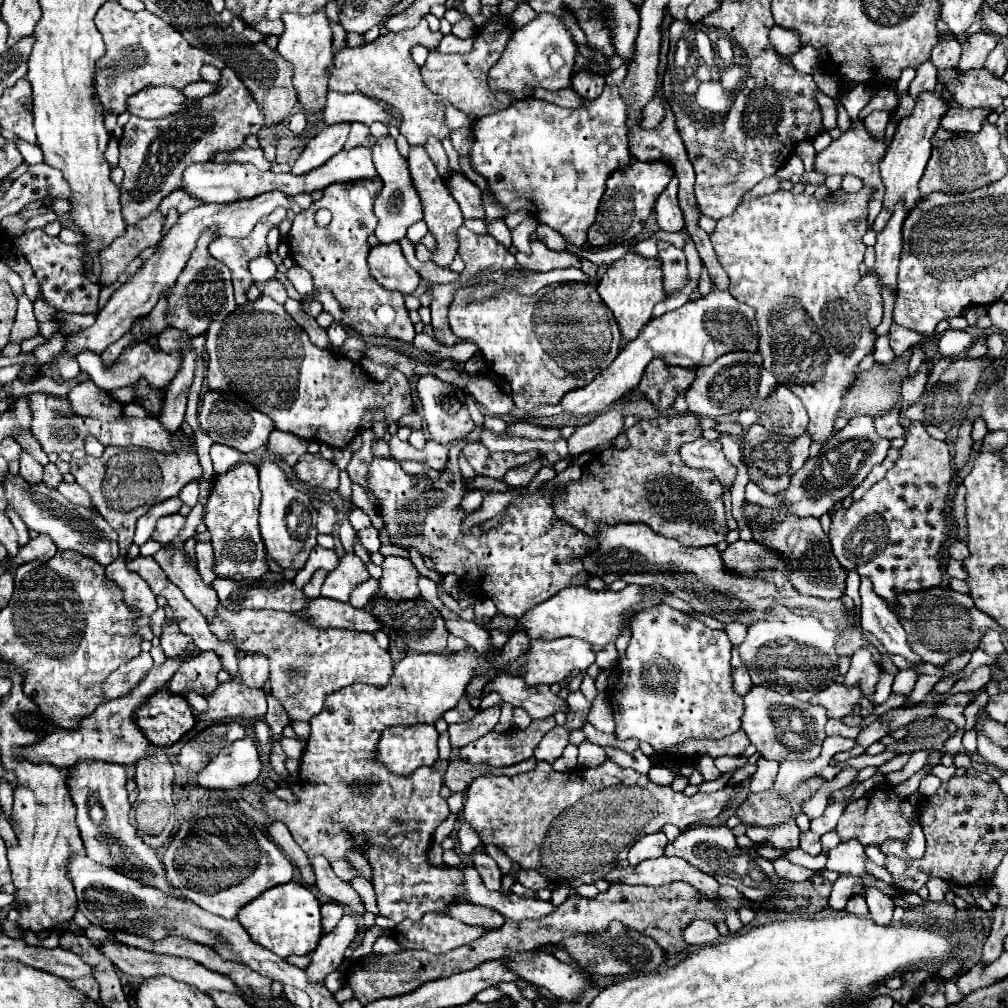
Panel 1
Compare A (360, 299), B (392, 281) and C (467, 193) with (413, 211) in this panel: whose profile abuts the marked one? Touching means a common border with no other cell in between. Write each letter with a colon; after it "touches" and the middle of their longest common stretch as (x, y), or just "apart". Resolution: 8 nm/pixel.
A: touches (374, 201)
B: touches (389, 242)
C: apart

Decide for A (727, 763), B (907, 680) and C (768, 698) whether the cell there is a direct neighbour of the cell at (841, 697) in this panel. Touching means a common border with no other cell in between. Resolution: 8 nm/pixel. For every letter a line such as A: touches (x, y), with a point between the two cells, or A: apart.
A: apart
B: apart
C: touches (821, 707)

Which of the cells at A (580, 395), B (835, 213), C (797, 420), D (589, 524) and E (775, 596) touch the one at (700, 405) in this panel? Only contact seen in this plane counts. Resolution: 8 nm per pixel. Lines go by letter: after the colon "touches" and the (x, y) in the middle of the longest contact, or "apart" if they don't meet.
A: touches (726, 353)
B: touches (767, 369)
C: touches (768, 395)
D: touches (695, 414)
E: apart

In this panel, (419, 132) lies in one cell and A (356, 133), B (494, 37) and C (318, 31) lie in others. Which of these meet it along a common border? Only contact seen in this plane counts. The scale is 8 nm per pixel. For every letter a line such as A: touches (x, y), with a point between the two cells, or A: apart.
A: apart
B: touches (425, 83)
C: touches (329, 71)

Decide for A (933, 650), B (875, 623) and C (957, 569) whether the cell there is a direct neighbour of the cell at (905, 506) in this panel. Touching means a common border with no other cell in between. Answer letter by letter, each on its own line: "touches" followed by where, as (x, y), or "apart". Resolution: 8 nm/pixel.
A: touches (916, 591)
B: touches (875, 592)
C: touches (944, 566)

